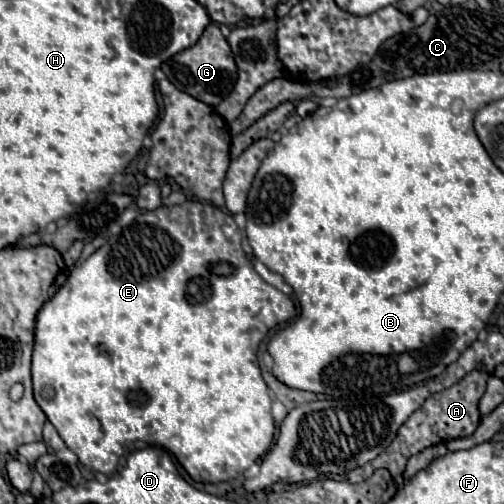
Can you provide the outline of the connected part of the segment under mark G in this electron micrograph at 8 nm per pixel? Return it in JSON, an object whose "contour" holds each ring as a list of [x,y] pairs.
{"contour":[[[211,23],[205,33],[201,35],[201,39],[177,53],[175,57],[171,57],[169,61],[165,61],[161,65],[163,73],[167,75],[167,79],[183,93],[189,93],[191,97],[211,105],[211,107],[217,107],[233,89],[235,85],[235,79],[237,79],[237,67],[235,67],[235,61],[233,61],[233,55],[231,55],[231,49],[229,49],[229,43],[227,39],[221,35],[219,27],[215,23]]]}

